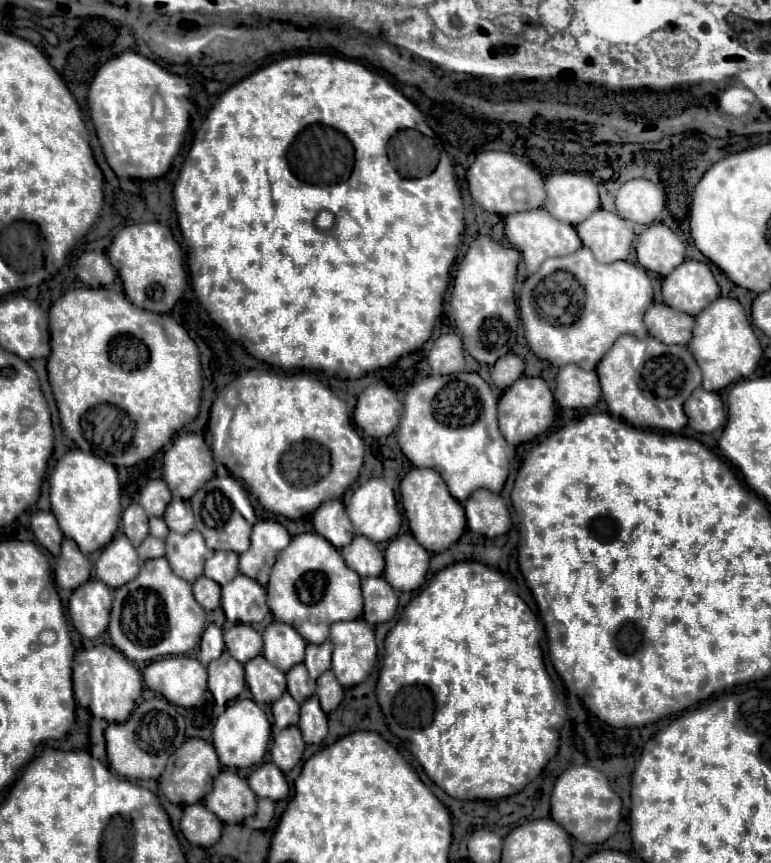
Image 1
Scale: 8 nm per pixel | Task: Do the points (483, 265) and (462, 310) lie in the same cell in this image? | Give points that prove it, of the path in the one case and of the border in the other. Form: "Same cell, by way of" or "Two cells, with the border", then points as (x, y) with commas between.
Same cell, by way of (462, 287)

